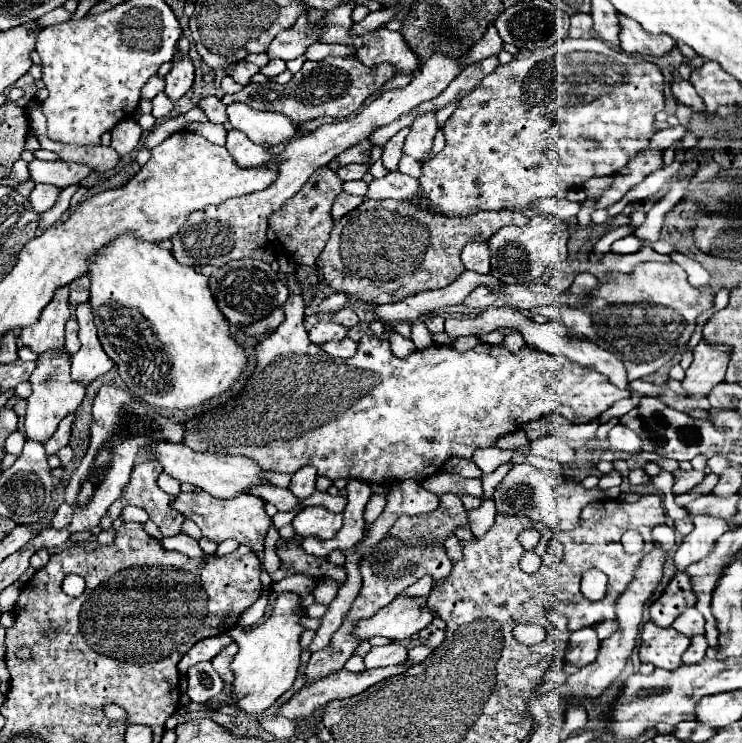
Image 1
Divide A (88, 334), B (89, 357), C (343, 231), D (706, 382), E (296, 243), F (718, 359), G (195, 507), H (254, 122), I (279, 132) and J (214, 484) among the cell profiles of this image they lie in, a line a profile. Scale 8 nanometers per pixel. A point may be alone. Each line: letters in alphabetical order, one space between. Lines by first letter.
A B
C
D F
E
G
H I
J

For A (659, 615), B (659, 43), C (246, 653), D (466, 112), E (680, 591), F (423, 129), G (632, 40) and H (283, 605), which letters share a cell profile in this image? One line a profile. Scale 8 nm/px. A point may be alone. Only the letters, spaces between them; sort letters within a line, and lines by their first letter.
A E
B G
C H
D
F

